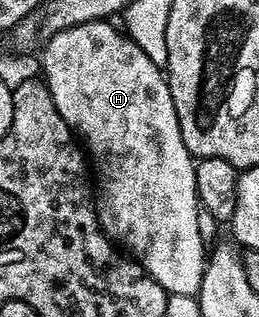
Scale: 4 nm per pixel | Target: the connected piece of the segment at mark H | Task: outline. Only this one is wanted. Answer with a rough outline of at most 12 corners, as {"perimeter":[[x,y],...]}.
{"perimeter":[[104,20],[40,52],[98,222],[169,295],[208,248],[163,69]]}

